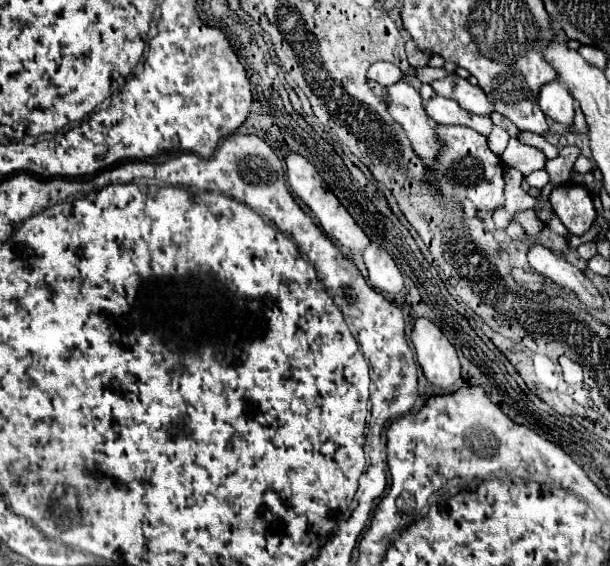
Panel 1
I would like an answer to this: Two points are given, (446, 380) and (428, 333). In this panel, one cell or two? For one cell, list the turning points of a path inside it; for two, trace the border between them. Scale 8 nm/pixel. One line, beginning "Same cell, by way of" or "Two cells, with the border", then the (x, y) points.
Same cell, by way of (440, 357)

